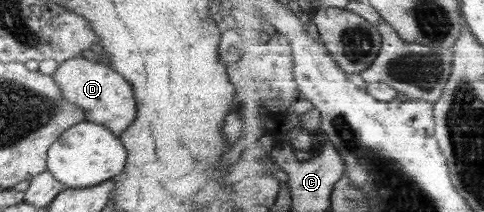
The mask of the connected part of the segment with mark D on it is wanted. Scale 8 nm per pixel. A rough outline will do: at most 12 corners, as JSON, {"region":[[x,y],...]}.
{"region":[[83,56],[52,78],[84,119],[120,136],[136,117],[128,81]]}

